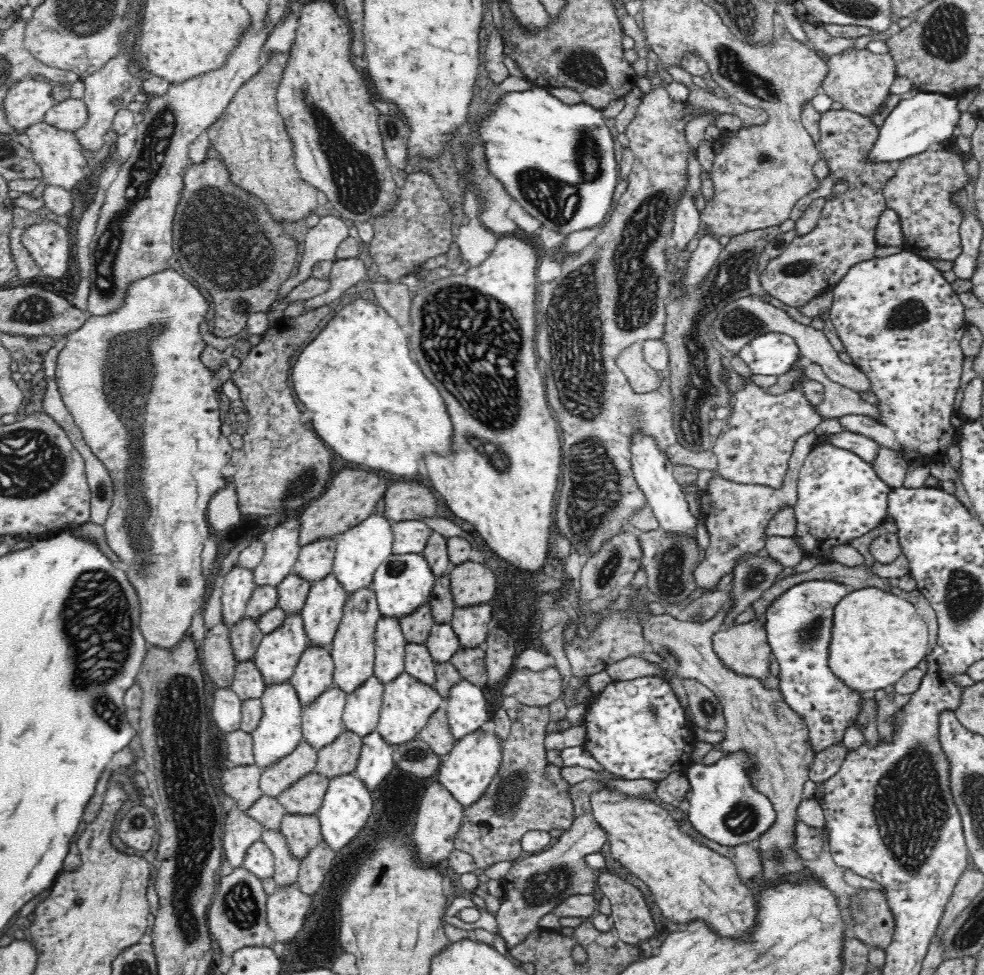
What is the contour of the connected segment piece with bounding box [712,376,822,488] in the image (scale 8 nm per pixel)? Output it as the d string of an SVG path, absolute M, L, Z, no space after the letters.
M751 376L744 378L746 386L734 392L734 412L726 420L728 428L722 429L713 441L712 451L718 457L716 470L732 482L778 488L782 486L796 440L822 420L803 397L803 384L800 388L770 395L758 388Z

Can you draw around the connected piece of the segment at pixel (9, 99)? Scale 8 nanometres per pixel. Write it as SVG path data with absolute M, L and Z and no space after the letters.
M27 79L8 90L3 107L6 120L19 132L41 124L48 110L57 102L53 98L53 82L43 79Z

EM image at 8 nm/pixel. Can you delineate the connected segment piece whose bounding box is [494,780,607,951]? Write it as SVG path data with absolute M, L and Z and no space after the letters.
M584 780L571 786L569 788L569 797L573 804L573 820L572 824L565 828L558 838L558 842L548 848L548 850L542 849L540 854L528 854L528 858L519 858L515 860L510 868L508 874L504 878L499 879L499 883L506 889L506 902L501 904L495 912L495 921L497 922L497 932L502 936L502 940L506 942L506 948L512 950L514 947L518 947L522 944L532 932L536 929L539 919L546 917L547 914L552 913L554 908L559 907L567 898L576 895L592 895L596 888L596 874L594 870L586 863L586 856L592 854L592 852L600 852L600 848L604 846L604 842L607 840L605 832L596 825L596 821L593 820L591 807L589 806L589 796L592 791L600 788L601 784L604 784L600 780Z

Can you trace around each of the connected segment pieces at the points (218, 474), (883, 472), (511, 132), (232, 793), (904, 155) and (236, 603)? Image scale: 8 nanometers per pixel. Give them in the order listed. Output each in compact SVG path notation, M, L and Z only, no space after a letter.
M174 269L164 270L158 274L148 276L144 280L134 283L131 292L128 292L126 306L110 316L90 316L88 322L66 336L65 348L58 356L56 362L56 383L66 408L71 412L75 425L80 428L84 440L92 449L92 452L104 462L112 482L114 483L114 496L108 512L108 518L103 524L106 542L118 556L132 588L138 594L140 600L140 628L144 632L146 642L155 644L157 647L173 647L188 632L194 614L204 605L203 593L205 590L204 577L202 577L201 553L205 541L209 537L209 526L207 523L207 508L212 496L222 488L226 488L228 479L222 476L222 468L231 464L232 455L236 450L228 444L228 437L222 435L220 426L220 402L216 397L216 389L222 387L231 379L232 371L227 362L220 368L220 372L210 372L200 356L207 348L200 334L200 324L206 320L206 314L210 310L208 300Z
M880 446L878 456L872 463L876 474L892 488L902 487L904 478L906 478L906 469L908 462L903 457L901 451L888 450L886 446Z
M533 85L530 90L526 92L516 92L516 94L508 94L498 108L494 110L494 114L482 124L482 138L486 142L486 156L490 162L490 170L498 176L498 180L504 182L504 186L508 188L508 192L524 206L524 209L532 214L544 227L554 231L568 234L586 228L592 228L596 224L602 224L607 218L607 214L613 209L613 194L618 178L618 162L616 162L616 150L614 150L616 141L615 136L610 134L610 126L604 124L606 117L601 109L595 109L591 105L585 104L565 104L556 96L549 92L548 88L541 88Z
M255 764L233 767L222 774L222 790L228 798L236 800L237 807L246 812L254 802L263 796L259 787L262 770Z
M916 92L902 96L890 110L879 128L879 138L872 150L871 157L876 160L899 162L920 154L933 147L942 147L943 142L954 138L956 128L964 113L960 110L959 96L942 92Z
M234 566L222 582L222 609L225 627L230 629L245 618L245 613L255 591L253 572Z

